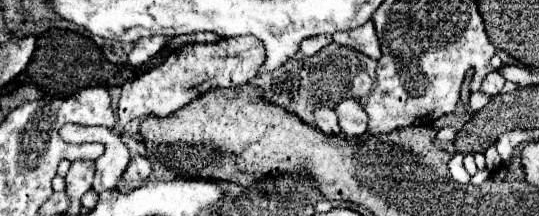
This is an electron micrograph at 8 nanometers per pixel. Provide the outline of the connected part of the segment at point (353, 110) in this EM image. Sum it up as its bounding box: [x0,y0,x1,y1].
[336,100,368,138]

